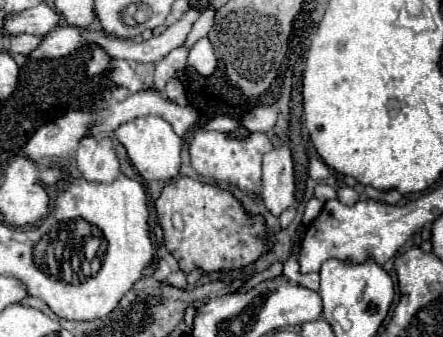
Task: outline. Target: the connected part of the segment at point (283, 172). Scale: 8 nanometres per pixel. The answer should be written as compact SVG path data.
M282 144L264 156L264 176L262 176L264 206L274 216L280 216L286 208L295 204L295 188L292 156L288 146Z

